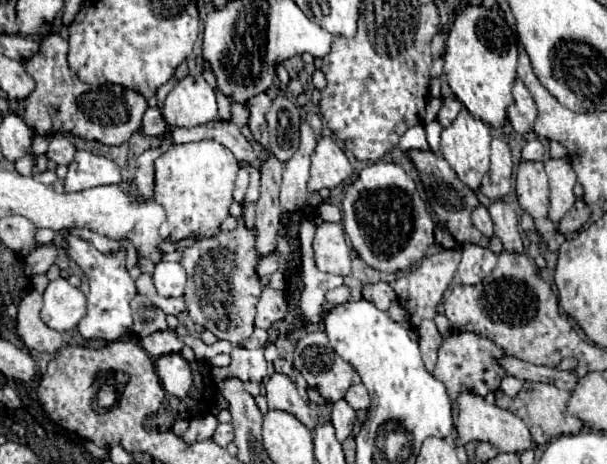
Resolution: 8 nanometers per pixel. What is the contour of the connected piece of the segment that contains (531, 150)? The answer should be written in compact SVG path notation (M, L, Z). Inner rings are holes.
M529 139L521 151L521 159L527 161L543 161L543 155L545 155L545 147L539 139Z

